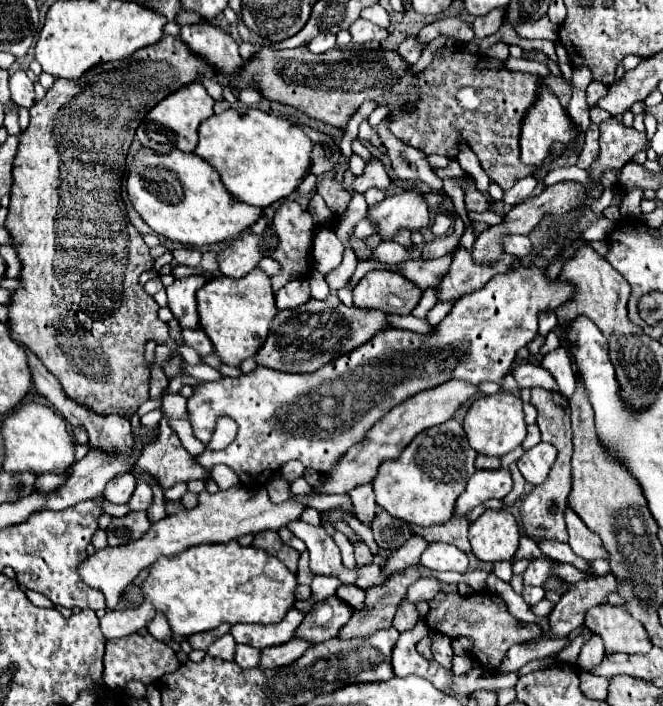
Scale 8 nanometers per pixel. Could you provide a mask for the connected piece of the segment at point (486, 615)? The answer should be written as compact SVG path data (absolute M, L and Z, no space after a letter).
M441 591L435 595L435 599L429 601L429 613L425 623L429 625L431 631L439 631L451 639L455 637L469 637L473 641L473 659L487 671L495 671L509 651L511 645L515 643L525 643L541 635L541 625L537 623L521 623L517 621L509 611L505 601L491 591L481 591L481 593L471 593L471 595L459 595L457 591Z

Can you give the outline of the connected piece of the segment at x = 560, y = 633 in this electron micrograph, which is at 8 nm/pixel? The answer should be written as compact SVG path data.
M611 573L571 583L549 615L549 633L543 633L539 639L567 637L573 629L581 627L587 609L607 601L607 595L615 593L617 583L619 579Z

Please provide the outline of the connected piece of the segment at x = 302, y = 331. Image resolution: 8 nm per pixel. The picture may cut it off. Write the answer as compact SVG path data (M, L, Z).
M329 295L323 301L311 297L307 303L275 315L263 347L255 353L255 363L283 373L313 373L329 361L361 347L379 331L389 329L387 315L389 313L375 309L345 307L337 295Z

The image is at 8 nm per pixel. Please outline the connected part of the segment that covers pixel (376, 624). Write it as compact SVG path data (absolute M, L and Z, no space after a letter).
M409 567L405 569L405 575L393 575L383 587L367 589L367 609L353 613L349 623L341 627L339 637L369 637L379 629L389 629L407 587L417 579L417 567Z

